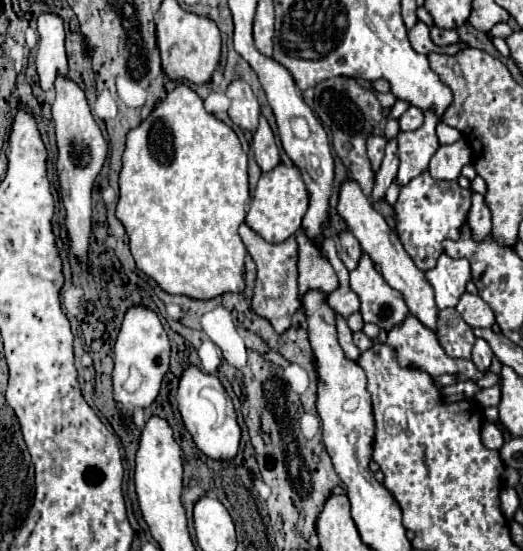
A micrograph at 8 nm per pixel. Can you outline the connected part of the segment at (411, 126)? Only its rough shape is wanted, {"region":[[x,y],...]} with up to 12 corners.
{"region":[[411,108],[399,118],[401,130],[417,130],[423,124],[421,108]]}

